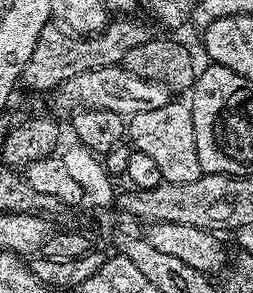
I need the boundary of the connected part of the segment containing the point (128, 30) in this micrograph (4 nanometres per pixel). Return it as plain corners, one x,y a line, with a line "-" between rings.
136,18
113,19
103,32
94,36
69,34
60,26
44,28
42,34
38,34
38,46
34,46
34,54
30,54
30,62
26,62
26,70
22,77
23,87
48,94
67,79
77,77
86,70
119,65
126,50
134,46
142,46
142,42
146,39
145,33
140,33
139,22
132,19

